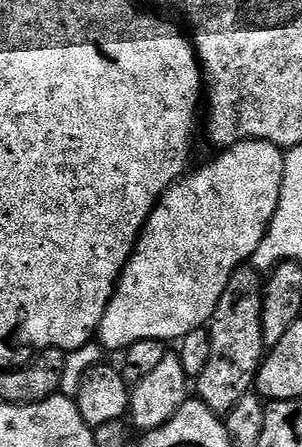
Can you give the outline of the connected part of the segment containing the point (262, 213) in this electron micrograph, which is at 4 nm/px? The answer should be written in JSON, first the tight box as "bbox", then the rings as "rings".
{"bbox":[97,141,285,351],"rings":[[[241,141],[237,145],[230,145],[224,151],[218,153],[221,154],[214,161],[207,162],[202,169],[194,168],[186,173],[180,181],[175,182],[161,196],[160,203],[153,208],[153,213],[147,219],[145,228],[141,231],[141,236],[137,238],[137,245],[121,273],[121,278],[117,280],[117,289],[113,292],[111,303],[103,315],[101,326],[97,329],[97,337],[103,350],[118,349],[118,351],[124,351],[143,339],[159,339],[166,343],[172,343],[173,340],[173,342],[176,342],[178,339],[186,337],[191,331],[208,326],[213,319],[215,307],[219,307],[219,299],[223,299],[223,291],[227,287],[231,275],[236,269],[252,262],[255,247],[259,247],[263,243],[263,239],[267,235],[267,227],[275,215],[275,207],[279,207],[279,191],[283,187],[285,153],[281,146],[272,145],[270,141]]]}

